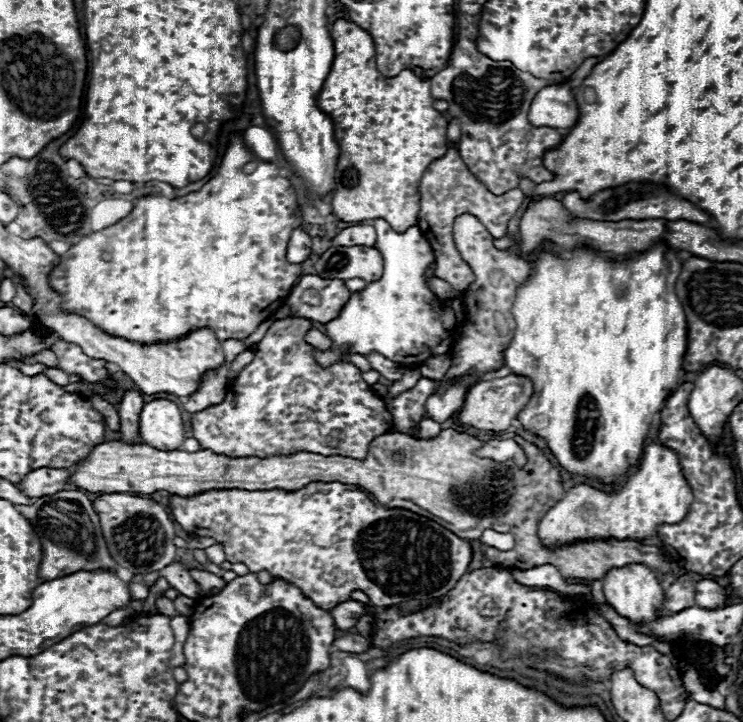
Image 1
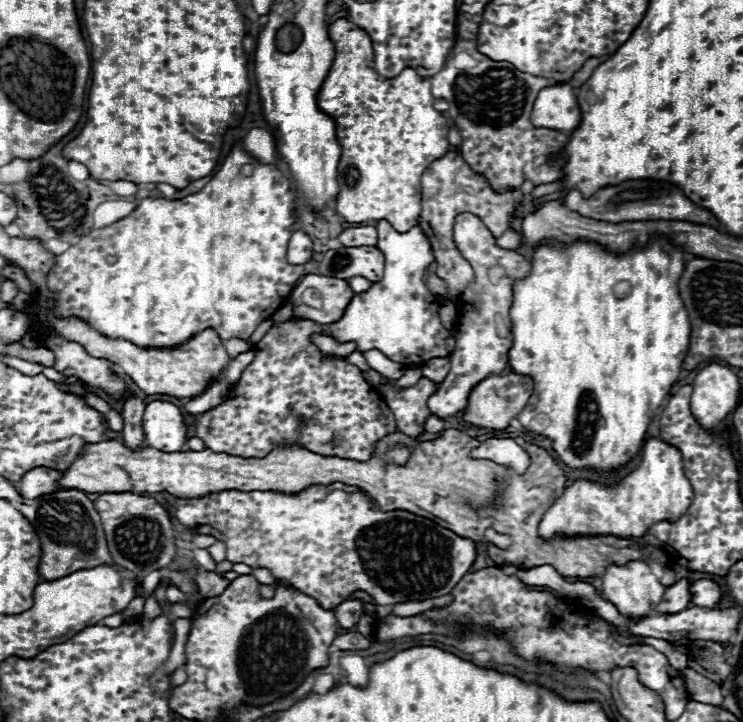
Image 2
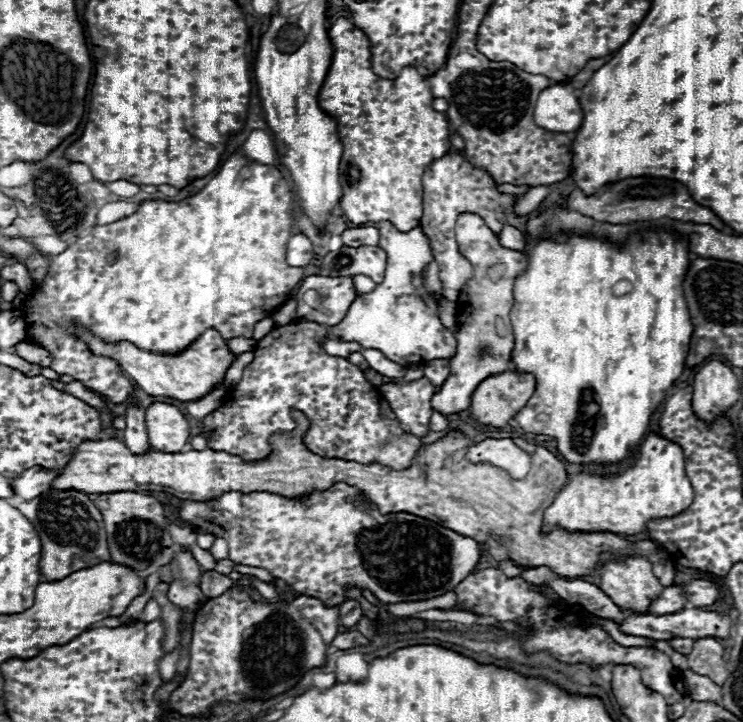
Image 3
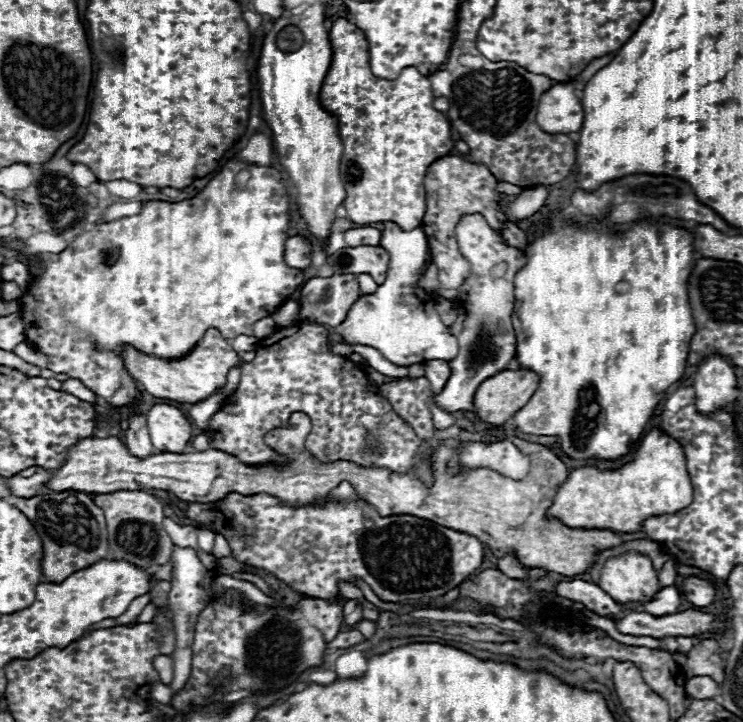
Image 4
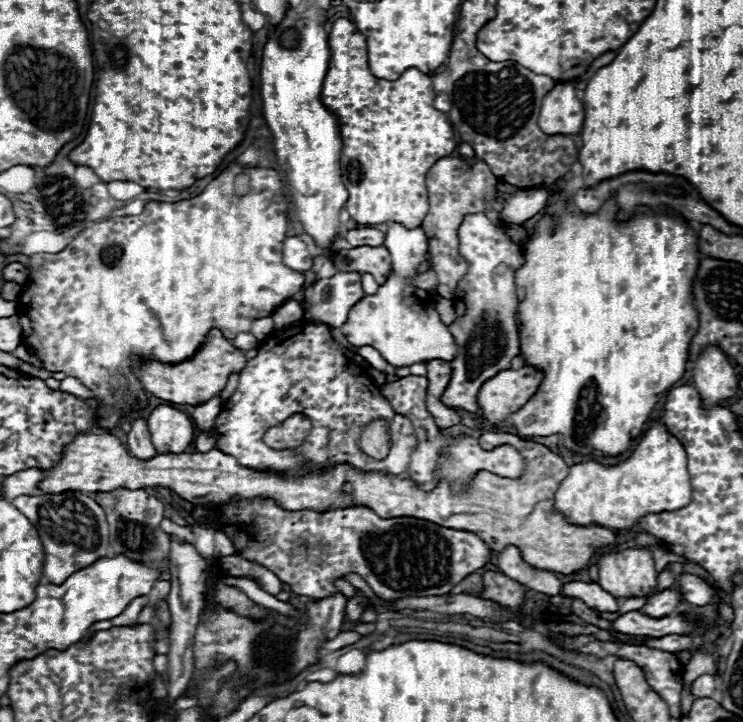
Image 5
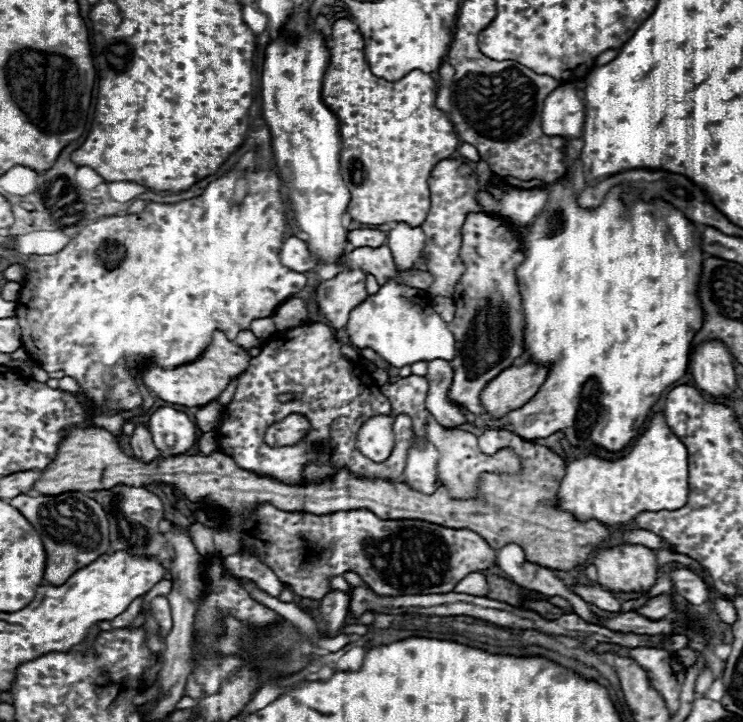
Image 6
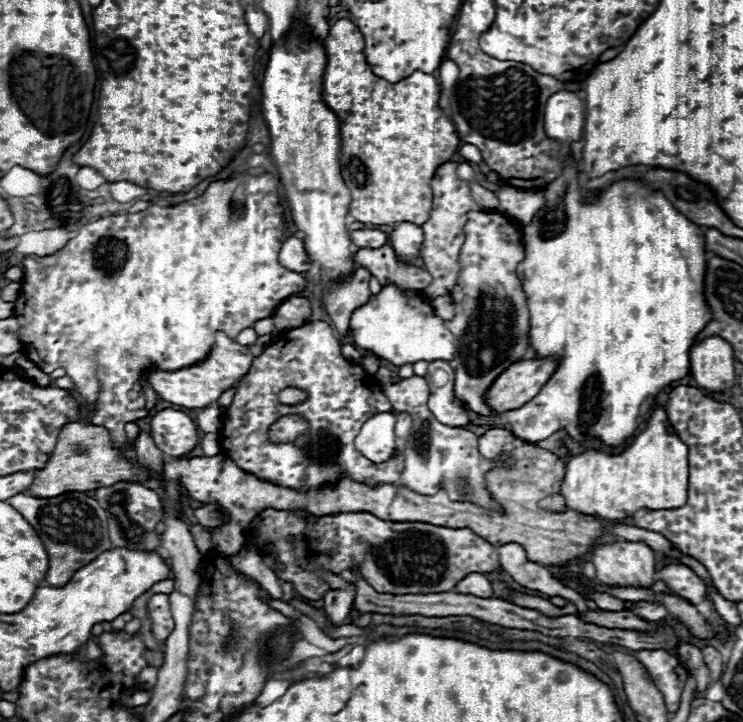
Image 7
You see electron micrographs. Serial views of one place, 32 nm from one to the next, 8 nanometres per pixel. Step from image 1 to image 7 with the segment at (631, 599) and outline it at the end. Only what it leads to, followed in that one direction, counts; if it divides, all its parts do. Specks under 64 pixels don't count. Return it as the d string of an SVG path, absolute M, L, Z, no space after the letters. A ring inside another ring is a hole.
M614 542L596 546L592 552L592 564L596 566L596 576L600 584L618 588L650 588L656 580L656 556L654 550L644 542Z

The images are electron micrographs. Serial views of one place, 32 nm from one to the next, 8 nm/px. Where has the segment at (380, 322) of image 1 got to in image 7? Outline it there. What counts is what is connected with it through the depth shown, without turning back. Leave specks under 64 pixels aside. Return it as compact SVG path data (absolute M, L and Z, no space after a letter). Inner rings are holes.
M400 222L394 226L390 232L388 244L404 260L404 264L412 264L420 256L420 246L424 242L424 232L420 226L410 224L410 222ZM386 284L376 296L370 296L368 304L356 308L350 316L348 334L356 348L372 350L382 360L404 366L420 360L452 360L456 354L456 340L444 326L444 320L436 316L434 308L418 290L402 290L396 284Z

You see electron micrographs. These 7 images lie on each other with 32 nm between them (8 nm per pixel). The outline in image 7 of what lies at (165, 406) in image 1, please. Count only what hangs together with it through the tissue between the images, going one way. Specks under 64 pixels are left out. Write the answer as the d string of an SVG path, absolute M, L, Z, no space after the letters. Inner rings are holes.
M164 408L152 416L150 436L164 456L186 456L200 440L196 422L172 408Z

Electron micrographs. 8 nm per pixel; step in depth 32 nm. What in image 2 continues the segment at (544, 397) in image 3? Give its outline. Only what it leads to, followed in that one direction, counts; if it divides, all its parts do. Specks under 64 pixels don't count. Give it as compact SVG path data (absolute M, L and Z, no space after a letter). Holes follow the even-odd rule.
M656 236L650 240L646 248L630 250L622 256L616 256L608 250L602 250L600 246L592 242L574 242L568 248L554 248L548 244L542 244L536 248L532 258L532 270L530 274L520 280L514 286L514 306L512 306L512 320L514 320L514 342L508 350L508 364L512 372L516 374L528 374L534 380L534 396L528 400L524 410L516 416L516 420L530 432L546 436L552 442L552 450L558 454L558 460L574 470L590 470L600 476L610 476L618 470L622 470L628 462L632 462L644 444L646 430L652 422L654 412L662 406L666 394L670 388L678 382L684 356L688 352L688 340L690 340L690 322L684 308L684 302L678 296L678 278L684 270L684 258L682 248L672 246L666 236Z

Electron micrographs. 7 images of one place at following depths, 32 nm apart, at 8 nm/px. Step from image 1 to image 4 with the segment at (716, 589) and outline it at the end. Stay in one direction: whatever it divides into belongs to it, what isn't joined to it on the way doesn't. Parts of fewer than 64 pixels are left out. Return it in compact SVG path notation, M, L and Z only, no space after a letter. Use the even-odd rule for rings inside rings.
M686 578L682 584L682 592L684 592L686 600L698 608L710 606L716 596L716 588L710 582L700 580L700 578Z

